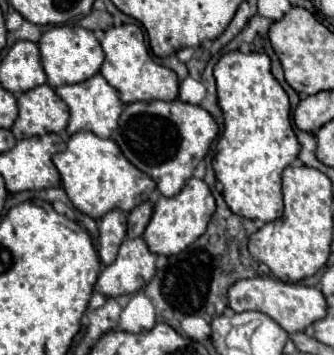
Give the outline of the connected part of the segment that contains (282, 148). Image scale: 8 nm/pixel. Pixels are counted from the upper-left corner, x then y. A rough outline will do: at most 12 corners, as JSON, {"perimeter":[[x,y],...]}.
{"perimeter":[[264,53],[214,67],[224,133],[212,161],[240,217],[282,215],[298,157]]}

